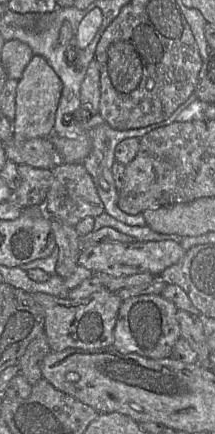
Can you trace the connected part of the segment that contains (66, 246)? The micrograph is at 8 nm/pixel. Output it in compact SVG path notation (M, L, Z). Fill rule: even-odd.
M58 220L51 221L51 229L58 249L56 274L65 279L73 273L78 265L80 236L74 226Z

